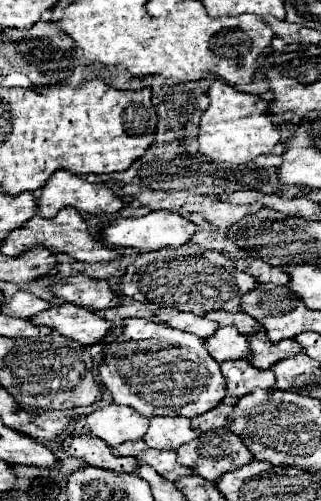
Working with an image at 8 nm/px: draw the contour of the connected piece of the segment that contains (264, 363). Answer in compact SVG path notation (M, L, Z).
M261 329L259 333L249 335L247 341L249 341L249 347L251 347L249 363L257 369L269 369L275 361L281 361L281 359L291 357L291 355L301 351L301 345L297 345L295 339L285 339L285 341L279 341L279 343L271 343L267 339L265 329Z

